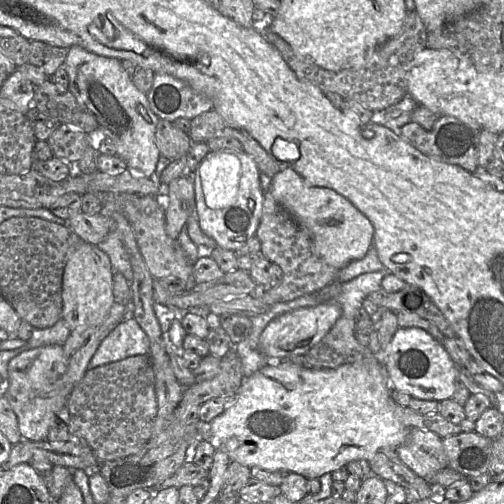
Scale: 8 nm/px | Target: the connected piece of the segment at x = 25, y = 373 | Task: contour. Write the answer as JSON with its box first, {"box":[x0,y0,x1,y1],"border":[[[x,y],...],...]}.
{"box":[5,345,73,442],"border":[[[49,345],[25,350],[8,364],[9,386],[5,397],[14,410],[23,440],[33,442],[47,439],[55,417],[73,390],[68,379],[67,363],[63,346]]]}

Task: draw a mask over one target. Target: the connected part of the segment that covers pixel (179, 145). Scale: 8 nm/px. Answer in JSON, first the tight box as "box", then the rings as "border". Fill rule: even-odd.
{"box":[155,119,193,161],"border":[[[161,119],[156,125],[155,142],[160,155],[171,161],[185,156],[193,144],[188,134]]]}

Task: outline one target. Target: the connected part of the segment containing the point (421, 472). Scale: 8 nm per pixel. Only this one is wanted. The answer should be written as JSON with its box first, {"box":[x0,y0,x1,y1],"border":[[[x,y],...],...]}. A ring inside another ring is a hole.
{"box":[396,428,447,485],"border":[[[418,428],[408,429],[406,440],[403,442],[403,444],[401,444],[400,446],[396,448],[396,452],[400,460],[409,469],[411,469],[419,477],[425,479],[430,485],[436,484],[436,483],[432,483],[433,476],[441,469],[447,467],[447,459],[446,459],[445,451],[443,448],[443,444],[442,444],[442,438],[431,431],[422,430]]]}

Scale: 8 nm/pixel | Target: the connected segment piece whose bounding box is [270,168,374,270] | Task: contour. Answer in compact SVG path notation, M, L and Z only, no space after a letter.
M292 169L280 170L272 178L274 199L310 236L315 253L328 265L340 270L365 257L374 245L374 227L368 217L338 192L307 184Z

